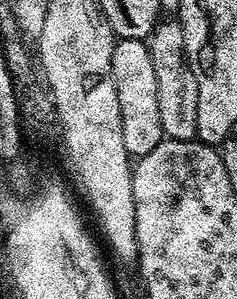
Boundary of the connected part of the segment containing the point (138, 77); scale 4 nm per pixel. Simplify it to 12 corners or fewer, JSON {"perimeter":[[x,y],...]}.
{"perimeter":[[141,38],[113,48],[121,140],[139,159],[164,140],[153,56]]}

